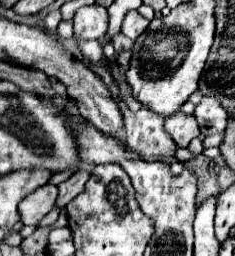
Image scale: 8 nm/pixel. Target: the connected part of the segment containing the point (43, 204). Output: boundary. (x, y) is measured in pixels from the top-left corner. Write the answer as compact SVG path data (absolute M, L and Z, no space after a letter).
M50 183L26 195L24 201L20 203L22 223L36 227L46 217L46 213L56 205L56 197L58 197L58 187Z

